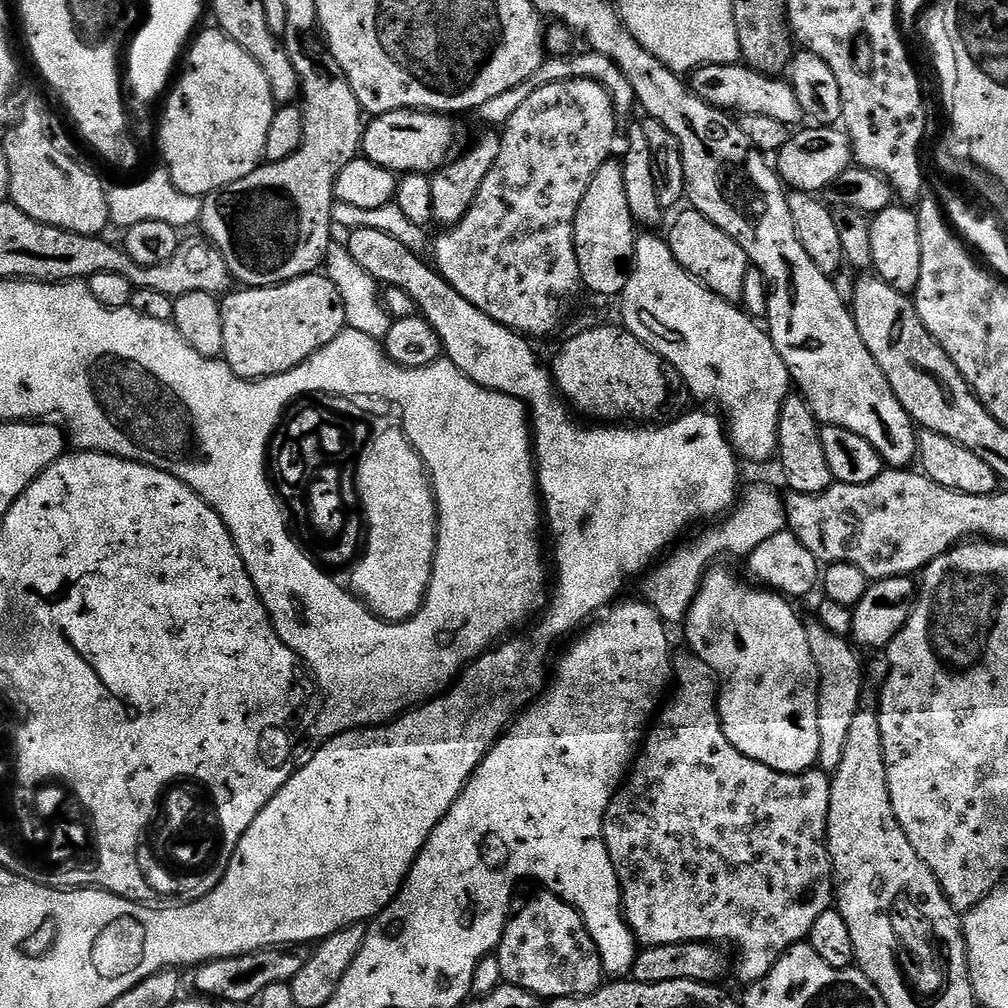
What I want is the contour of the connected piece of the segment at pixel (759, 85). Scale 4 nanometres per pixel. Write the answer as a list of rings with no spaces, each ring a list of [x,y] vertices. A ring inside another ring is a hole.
[[[740,62],[708,64],[691,73],[690,87],[695,96],[702,98],[702,102],[729,114],[739,114],[741,117],[760,115],[762,118],[772,118],[775,122],[787,126],[799,125],[804,120],[802,106],[798,106],[798,98],[791,83],[787,79],[780,79],[784,78],[777,78],[767,72],[755,72],[753,68]]]

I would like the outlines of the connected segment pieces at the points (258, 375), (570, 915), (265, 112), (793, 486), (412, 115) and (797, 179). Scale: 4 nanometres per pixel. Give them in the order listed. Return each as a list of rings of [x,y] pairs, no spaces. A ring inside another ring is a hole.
[[[313,274],[310,276],[299,276],[296,280],[287,280],[285,284],[275,284],[269,288],[245,288],[232,290],[220,300],[220,309],[222,310],[222,342],[224,343],[224,355],[222,357],[225,364],[234,370],[234,374],[241,376],[243,380],[265,380],[267,376],[277,376],[283,372],[289,372],[298,367],[302,362],[306,362],[322,346],[334,342],[338,334],[346,327],[346,311],[343,310],[342,295],[338,292],[338,287],[334,282],[328,280],[324,274]]]
[[[547,890],[539,894],[541,896],[526,901],[517,912],[513,911],[505,923],[500,944],[494,953],[498,958],[498,966],[502,966],[502,981],[532,992],[548,1002],[560,1000],[563,996],[589,996],[601,987],[605,979],[598,950],[575,908]]]
[[[212,26],[209,32],[202,32],[187,49],[188,65],[184,73],[183,68],[179,73],[180,81],[178,76],[171,85],[168,101],[167,96],[163,101],[164,117],[160,120],[160,152],[164,155],[163,167],[168,177],[178,191],[201,198],[230,186],[230,182],[238,182],[238,178],[246,178],[246,174],[260,167],[264,160],[266,138],[270,134],[270,122],[274,122],[278,107],[270,82],[266,82],[266,74],[262,74],[262,66],[258,66],[258,62],[254,62],[254,58],[250,58],[238,42],[231,40],[216,26]]]
[[[790,394],[784,400],[779,412],[777,457],[789,491],[817,496],[832,487],[834,481],[830,474],[830,466],[826,462],[826,450],[822,450],[820,429],[821,425],[816,415],[803,396]]]
[[[403,108],[367,121],[362,141],[363,159],[397,174],[431,174],[445,163],[448,147],[456,140],[456,128],[447,115]]]
[[[804,126],[799,130],[793,131],[788,137],[788,141],[781,146],[778,155],[774,160],[774,167],[781,180],[789,189],[797,192],[807,192],[820,194],[833,186],[835,180],[839,178],[853,163],[852,146],[848,142],[847,132],[836,126]]]

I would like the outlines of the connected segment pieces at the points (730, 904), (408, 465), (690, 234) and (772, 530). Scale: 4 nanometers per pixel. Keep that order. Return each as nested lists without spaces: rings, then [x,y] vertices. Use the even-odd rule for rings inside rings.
[[[691,650],[683,651],[677,656],[675,653],[670,660],[670,672],[674,677],[672,697],[670,692],[666,703],[659,709],[626,779],[617,788],[615,796],[608,804],[604,815],[604,845],[610,854],[610,862],[614,866],[616,876],[620,879],[620,902],[628,929],[641,945],[653,948],[667,944],[701,942],[711,942],[716,946],[733,944],[736,947],[736,976],[744,986],[751,986],[766,978],[766,974],[770,974],[770,970],[778,963],[784,952],[795,944],[807,941],[810,926],[814,926],[818,914],[829,911],[833,903],[832,861],[828,858],[828,811],[832,781],[829,773],[823,770],[795,774],[775,772],[770,770],[770,766],[762,766],[762,762],[754,762],[742,755],[728,741],[724,727],[720,725],[718,694],[711,672]]]
[[[348,394],[344,402],[330,400],[326,402],[326,416],[338,426],[340,436],[336,436],[336,444],[358,442],[358,432],[362,432],[360,442],[364,436],[378,440],[362,470],[364,502],[371,520],[371,548],[367,560],[356,572],[356,588],[384,616],[403,616],[407,621],[419,612],[432,577],[438,527],[435,493],[423,460],[404,433],[403,423],[388,420],[388,416],[364,416],[364,408],[360,408],[360,416],[356,416],[352,404],[356,404],[356,394]],[[344,432],[348,432],[348,436],[344,436]]]
[[[687,210],[672,224],[672,229],[666,232],[666,239],[674,258],[679,264],[701,284],[705,284],[714,294],[718,294],[724,300],[733,302],[740,300],[742,294],[742,282],[746,282],[746,274],[750,267],[748,256],[710,218],[706,218],[701,212]]]
[[[752,484],[746,488],[739,493],[735,507],[719,523],[712,526],[717,528],[702,533],[693,544],[688,544],[685,548],[677,547],[647,573],[647,603],[659,611],[660,619],[665,625],[683,625],[704,576],[713,566],[723,561],[720,560],[723,556],[746,558],[758,546],[762,546],[766,538],[774,538],[774,534],[785,531],[786,521],[781,493],[776,493],[768,484]]]

